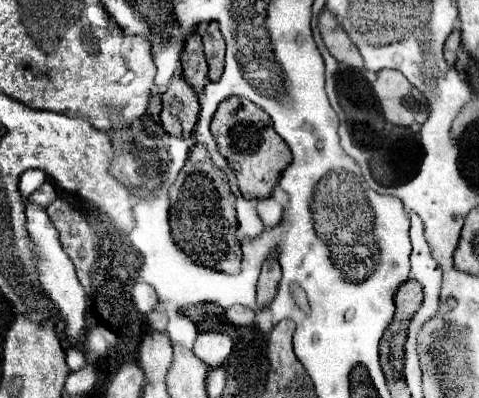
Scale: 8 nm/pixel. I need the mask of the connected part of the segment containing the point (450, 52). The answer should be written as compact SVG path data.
M457 28L457 30L453 30L453 32L449 34L449 38L447 38L447 42L445 42L445 60L447 60L449 64L455 64L459 46L461 46L461 30Z

